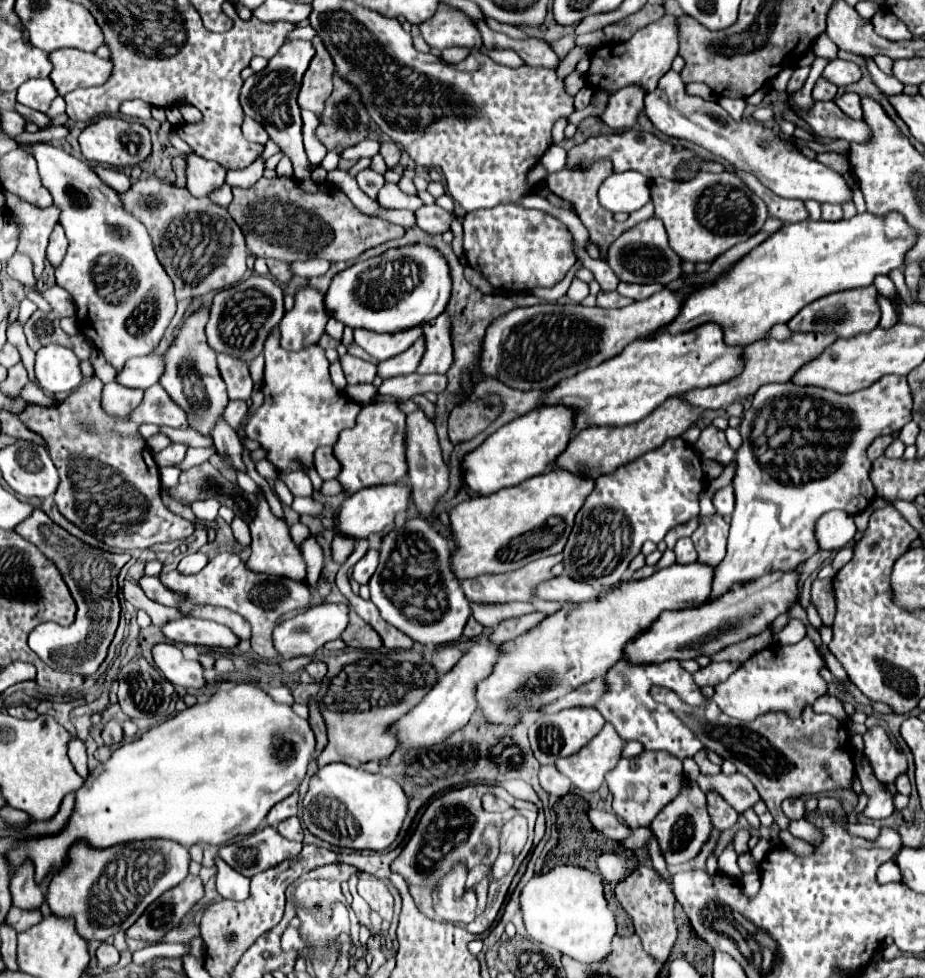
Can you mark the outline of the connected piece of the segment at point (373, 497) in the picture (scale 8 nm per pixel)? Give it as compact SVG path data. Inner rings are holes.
M389 483L389 485L373 485L373 487L365 487L357 493L353 493L351 497L347 497L339 511L337 511L337 531L343 535L351 535L351 537L369 537L371 533L381 533L387 531L393 521L395 515L401 511L407 511L411 499L411 487L405 483Z

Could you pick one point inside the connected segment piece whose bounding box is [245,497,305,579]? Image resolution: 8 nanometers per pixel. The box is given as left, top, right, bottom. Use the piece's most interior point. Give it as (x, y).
(273, 552)

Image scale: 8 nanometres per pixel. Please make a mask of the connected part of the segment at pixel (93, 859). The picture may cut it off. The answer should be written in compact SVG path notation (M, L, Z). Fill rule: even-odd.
M79 839L69 847L65 865L53 875L47 903L55 915L71 915L83 939L105 941L117 931L127 931L139 915L165 891L177 887L187 877L189 851L169 839L145 839L95 849Z

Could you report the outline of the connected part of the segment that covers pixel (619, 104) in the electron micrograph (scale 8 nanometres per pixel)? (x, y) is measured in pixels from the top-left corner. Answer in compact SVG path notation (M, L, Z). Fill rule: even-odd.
M627 85L615 91L601 119L613 129L629 129L637 121L637 113L643 109L645 89L639 85Z

